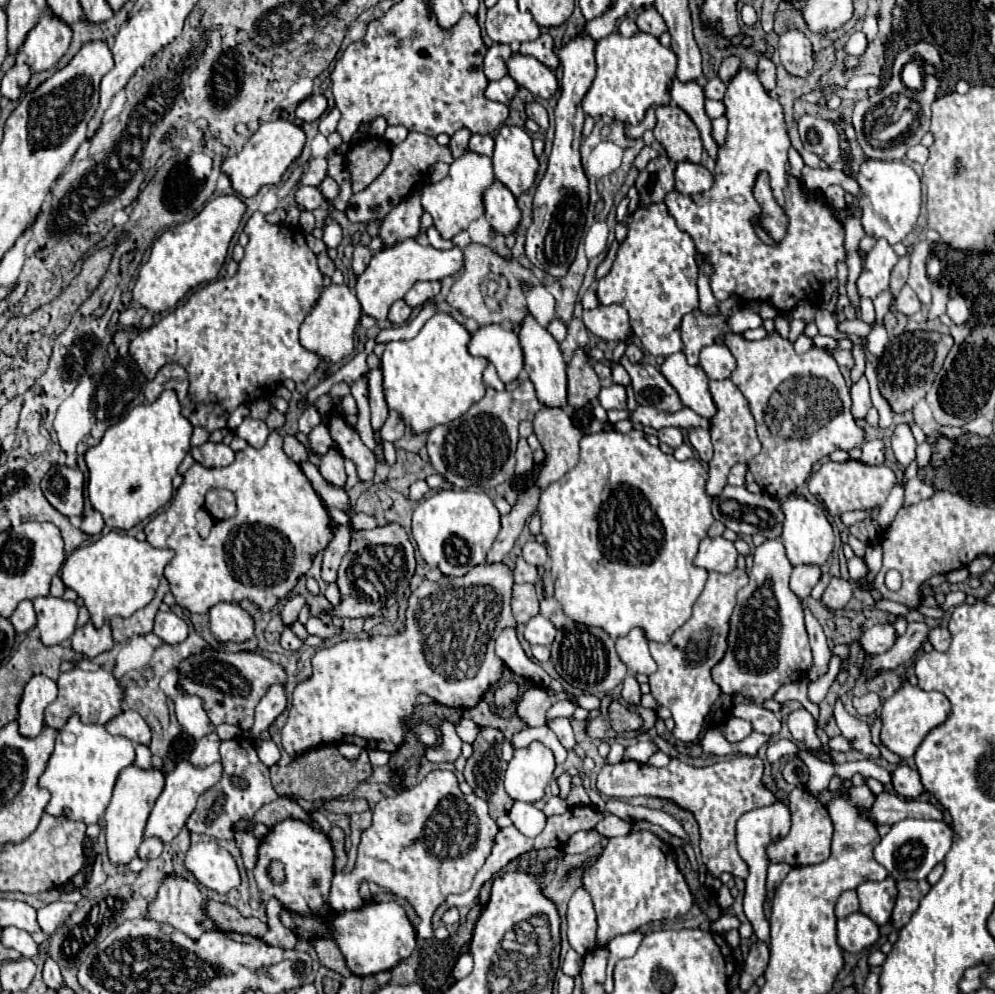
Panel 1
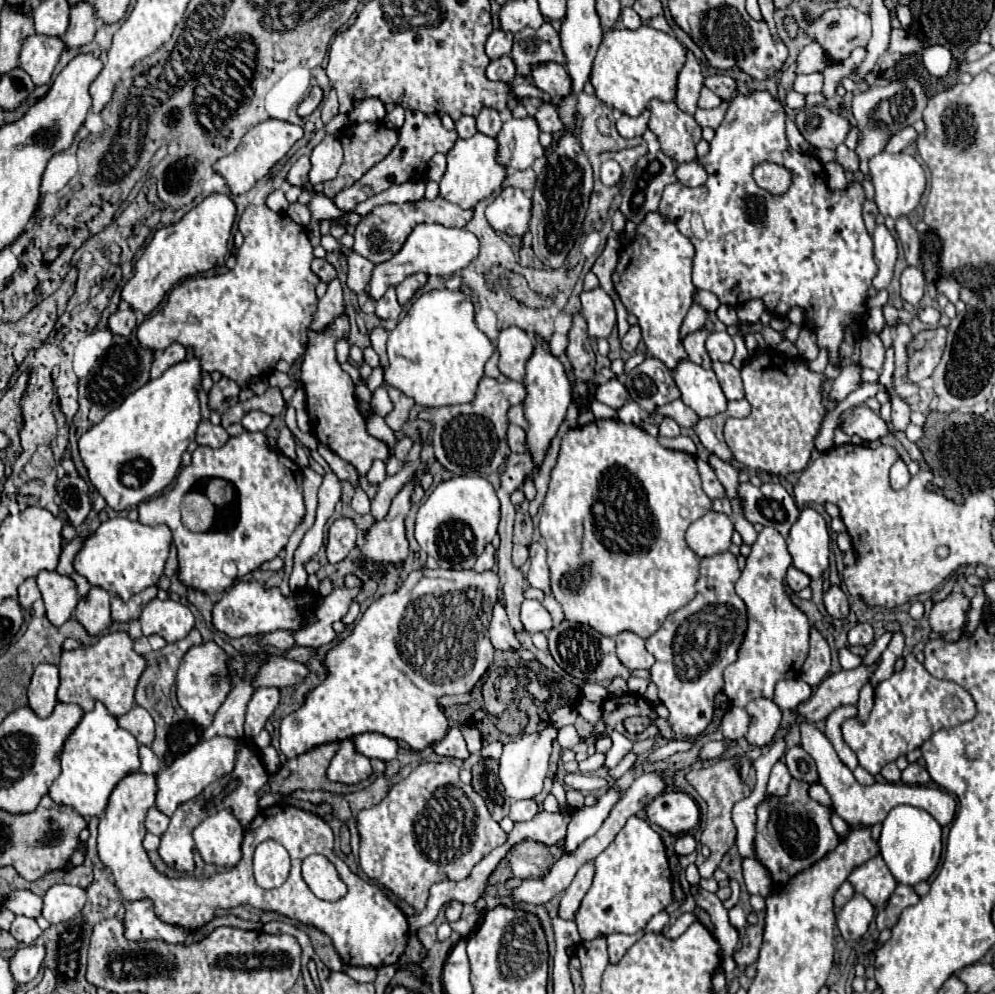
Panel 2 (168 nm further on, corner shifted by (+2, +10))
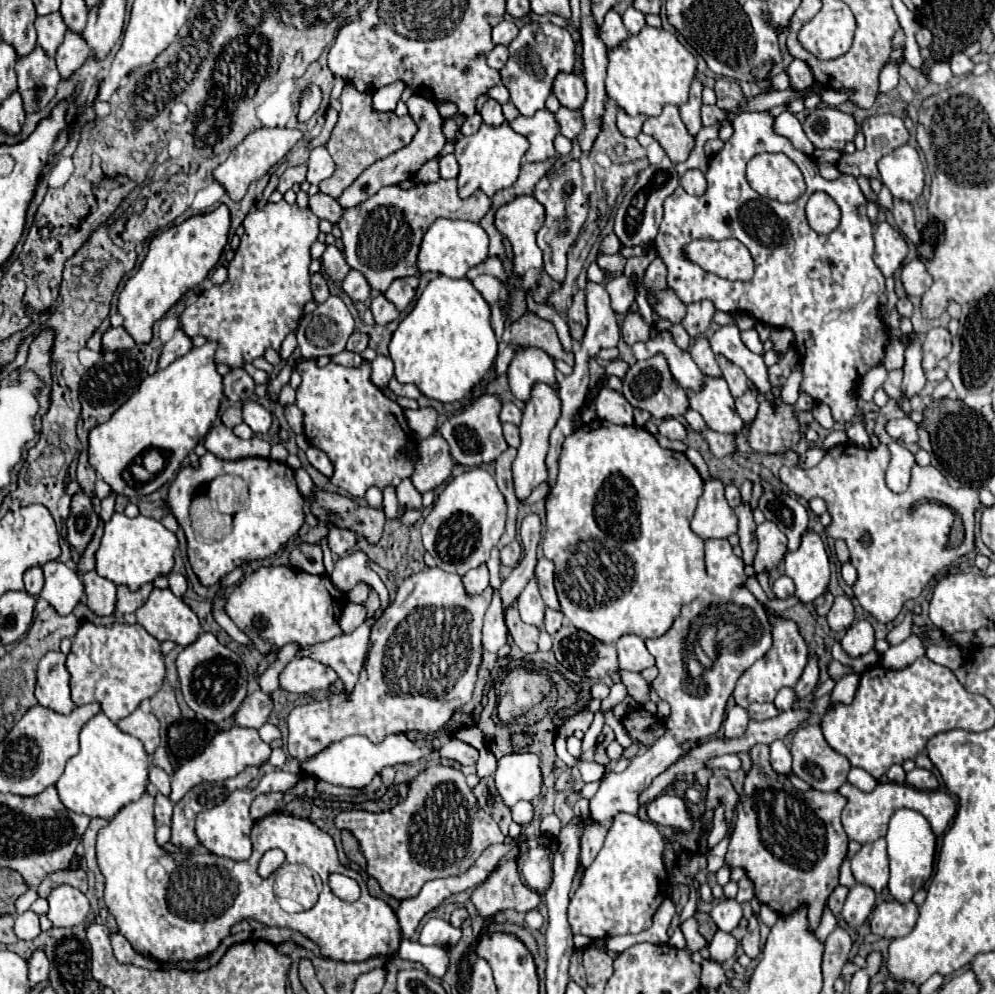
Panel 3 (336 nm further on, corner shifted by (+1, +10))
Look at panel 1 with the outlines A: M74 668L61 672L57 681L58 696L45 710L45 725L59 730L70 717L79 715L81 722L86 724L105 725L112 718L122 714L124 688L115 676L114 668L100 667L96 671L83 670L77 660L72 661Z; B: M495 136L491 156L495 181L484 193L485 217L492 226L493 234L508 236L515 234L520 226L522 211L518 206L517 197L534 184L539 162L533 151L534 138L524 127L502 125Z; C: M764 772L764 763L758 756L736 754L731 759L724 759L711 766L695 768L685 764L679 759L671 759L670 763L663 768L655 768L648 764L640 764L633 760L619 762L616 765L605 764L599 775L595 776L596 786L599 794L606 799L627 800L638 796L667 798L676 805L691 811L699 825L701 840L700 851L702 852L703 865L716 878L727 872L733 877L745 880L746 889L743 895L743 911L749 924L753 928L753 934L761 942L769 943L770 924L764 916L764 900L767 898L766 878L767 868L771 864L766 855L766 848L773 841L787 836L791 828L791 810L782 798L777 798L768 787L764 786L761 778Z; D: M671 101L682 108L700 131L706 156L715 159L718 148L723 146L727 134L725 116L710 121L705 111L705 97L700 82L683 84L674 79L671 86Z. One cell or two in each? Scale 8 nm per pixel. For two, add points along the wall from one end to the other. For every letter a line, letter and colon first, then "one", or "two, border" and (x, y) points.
A: one
B: two, border (495, 181), (503, 183), (516, 197)
C: two, border (776, 797), (772, 803), (746, 811), (735, 822), (737, 852), (748, 868), (745, 880)
D: two, border (711, 121), (710, 135), (718, 147)

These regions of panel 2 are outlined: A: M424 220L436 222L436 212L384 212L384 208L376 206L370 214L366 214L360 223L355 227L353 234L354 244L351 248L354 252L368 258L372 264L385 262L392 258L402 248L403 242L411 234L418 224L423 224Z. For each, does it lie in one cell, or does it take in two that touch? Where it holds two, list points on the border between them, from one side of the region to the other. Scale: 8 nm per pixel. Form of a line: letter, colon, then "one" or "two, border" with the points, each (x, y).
A: one

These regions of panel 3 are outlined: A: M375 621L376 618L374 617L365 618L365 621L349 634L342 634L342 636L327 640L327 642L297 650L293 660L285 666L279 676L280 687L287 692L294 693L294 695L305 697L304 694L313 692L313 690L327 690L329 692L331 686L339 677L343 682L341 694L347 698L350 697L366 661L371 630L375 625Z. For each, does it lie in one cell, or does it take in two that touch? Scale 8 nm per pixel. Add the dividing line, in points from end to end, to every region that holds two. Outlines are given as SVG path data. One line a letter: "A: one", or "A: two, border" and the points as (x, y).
A: two, border (295, 655), (313, 657), (328, 665), (338, 676)

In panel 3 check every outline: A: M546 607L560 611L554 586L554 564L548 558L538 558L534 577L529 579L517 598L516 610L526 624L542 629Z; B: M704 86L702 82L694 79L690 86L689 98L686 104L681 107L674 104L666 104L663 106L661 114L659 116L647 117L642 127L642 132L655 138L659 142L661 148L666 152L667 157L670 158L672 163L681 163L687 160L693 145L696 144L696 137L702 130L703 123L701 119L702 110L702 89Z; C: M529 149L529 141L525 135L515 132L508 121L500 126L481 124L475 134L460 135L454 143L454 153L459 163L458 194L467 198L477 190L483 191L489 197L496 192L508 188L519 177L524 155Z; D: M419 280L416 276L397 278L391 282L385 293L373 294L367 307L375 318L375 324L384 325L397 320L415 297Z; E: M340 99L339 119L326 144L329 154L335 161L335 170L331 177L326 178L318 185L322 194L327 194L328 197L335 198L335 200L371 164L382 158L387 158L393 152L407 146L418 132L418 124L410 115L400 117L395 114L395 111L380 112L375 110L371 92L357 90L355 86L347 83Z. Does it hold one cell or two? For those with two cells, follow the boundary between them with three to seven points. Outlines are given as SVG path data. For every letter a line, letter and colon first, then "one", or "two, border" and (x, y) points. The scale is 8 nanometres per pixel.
A: two, border (535, 576), (537, 587), (546, 606)
B: two, border (679, 107), (679, 117), (682, 124), (686, 131), (694, 138)
C: one
D: two, border (384, 293), (384, 297), (399, 313)
E: one

